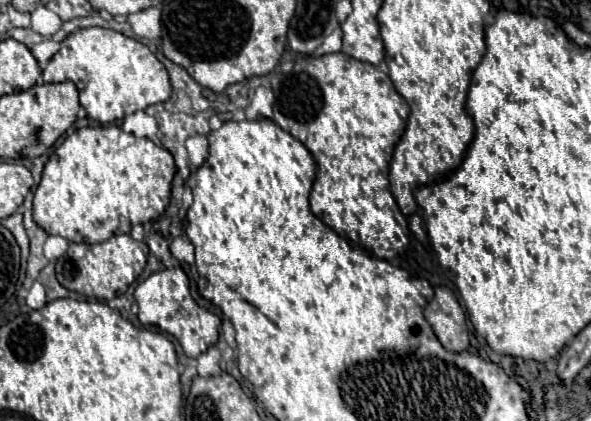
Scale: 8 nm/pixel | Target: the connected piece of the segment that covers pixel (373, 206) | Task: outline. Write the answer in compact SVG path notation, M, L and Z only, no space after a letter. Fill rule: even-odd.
M343 52L297 60L293 72L281 82L273 104L273 122L301 140L317 162L317 178L309 196L311 212L341 238L359 244L381 260L393 260L409 246L407 218L399 212L389 188L391 156L405 132L409 112L409 104L395 90L391 78L381 68L359 62Z

